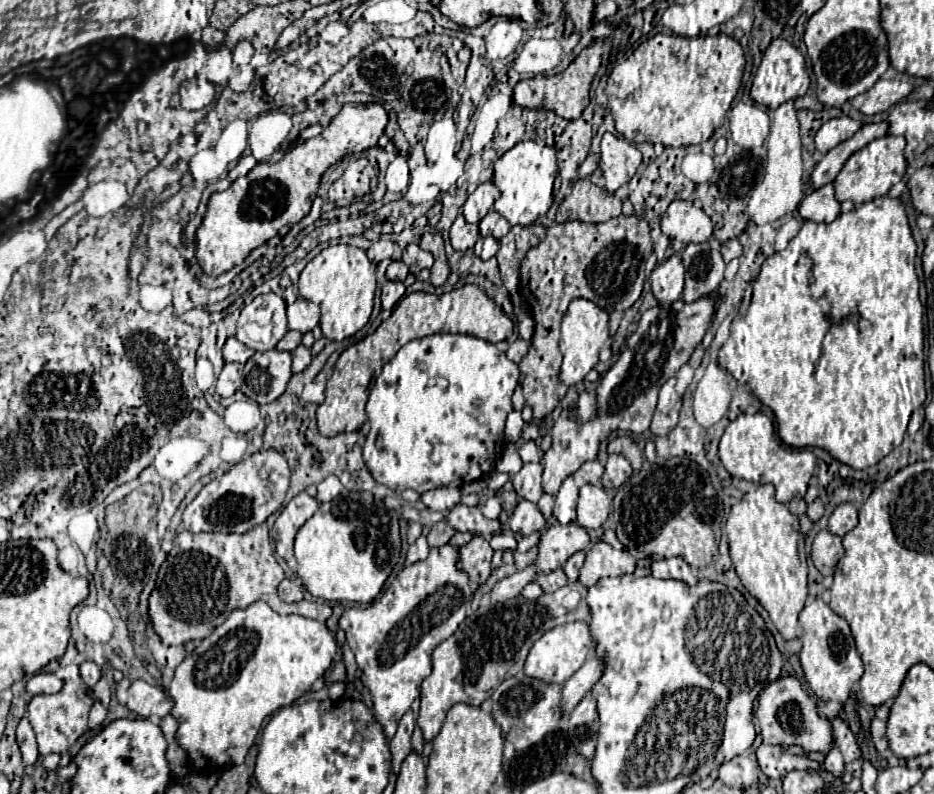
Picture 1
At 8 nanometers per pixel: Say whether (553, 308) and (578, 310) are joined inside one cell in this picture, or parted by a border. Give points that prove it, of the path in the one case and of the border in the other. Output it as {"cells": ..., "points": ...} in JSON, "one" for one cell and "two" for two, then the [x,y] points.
{"cells":"two","points":[[561,364],[562,354],[558,347],[560,325],[569,304],[575,298],[588,298],[596,302],[597,306],[610,313]]}

